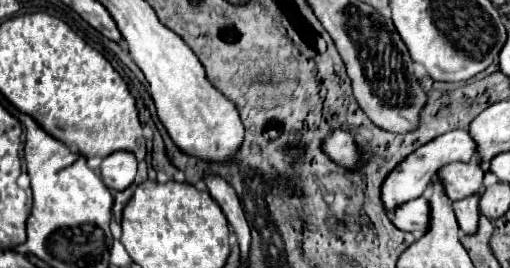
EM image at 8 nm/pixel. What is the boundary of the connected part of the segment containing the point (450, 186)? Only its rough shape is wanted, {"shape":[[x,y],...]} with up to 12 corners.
{"shape":[[452,162],[438,172],[450,200],[484,192],[486,170]]}

